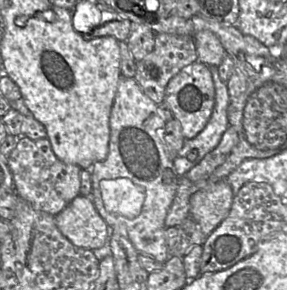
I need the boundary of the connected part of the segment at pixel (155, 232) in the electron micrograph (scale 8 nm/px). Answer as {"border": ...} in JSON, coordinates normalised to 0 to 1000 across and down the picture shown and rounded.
{"border":[[[422,241],[380,434],[376,534],[362,555],[328,562],[314,583],[321,693],[341,734],[387,786],[387,803],[436,814],[484,872],[516,876],[554,907],[575,910],[592,883],[592,859],[575,828],[575,752],[610,679],[624,610],[575,517],[578,421],[557,400],[551,362],[495,314],[467,269],[429,266]]]}

